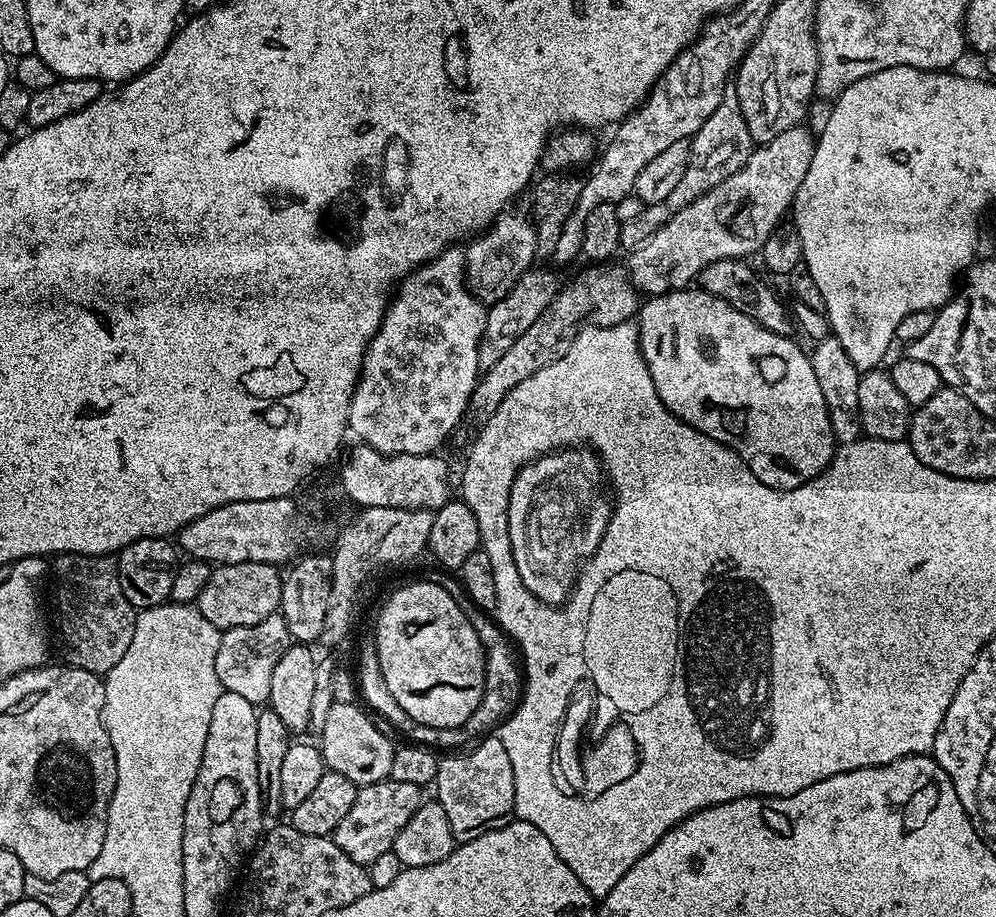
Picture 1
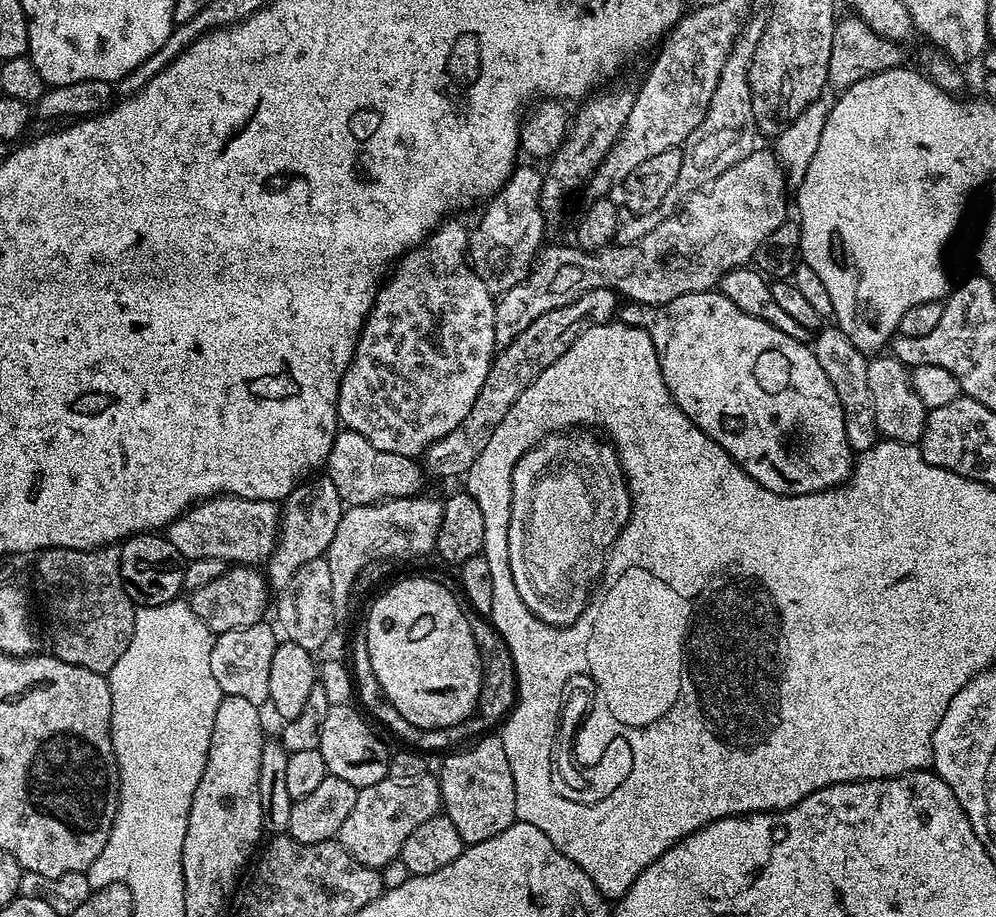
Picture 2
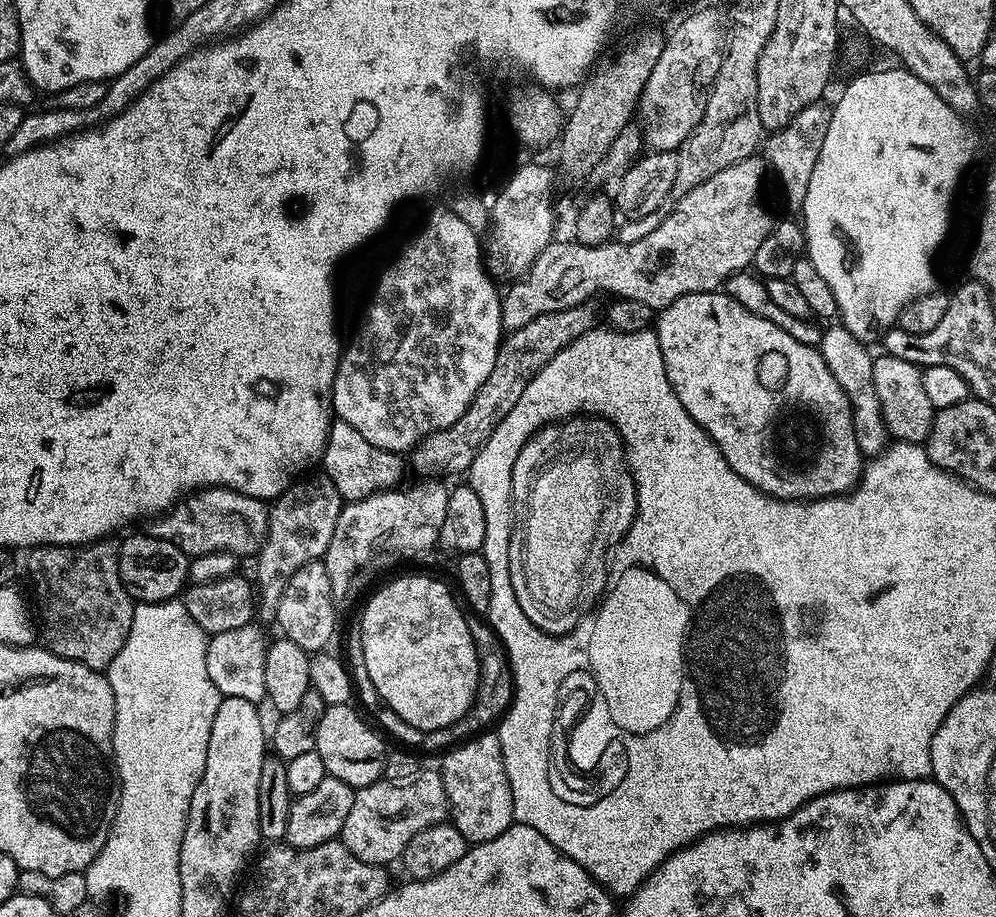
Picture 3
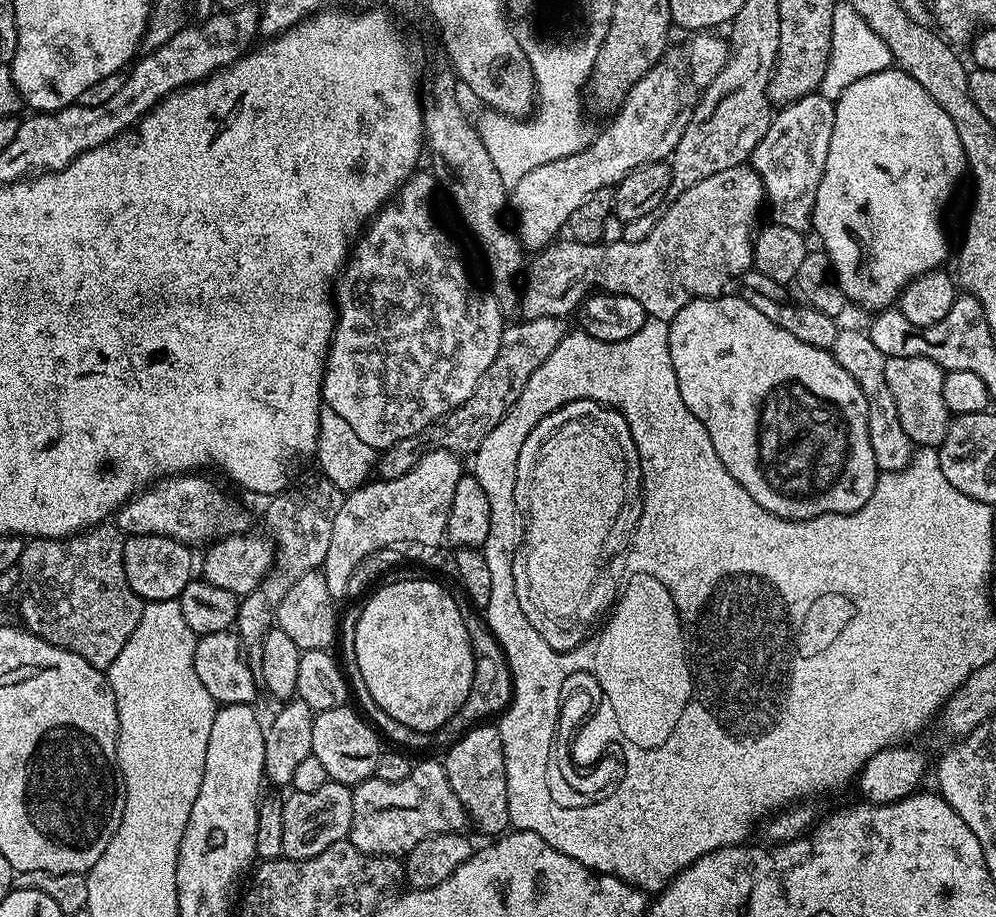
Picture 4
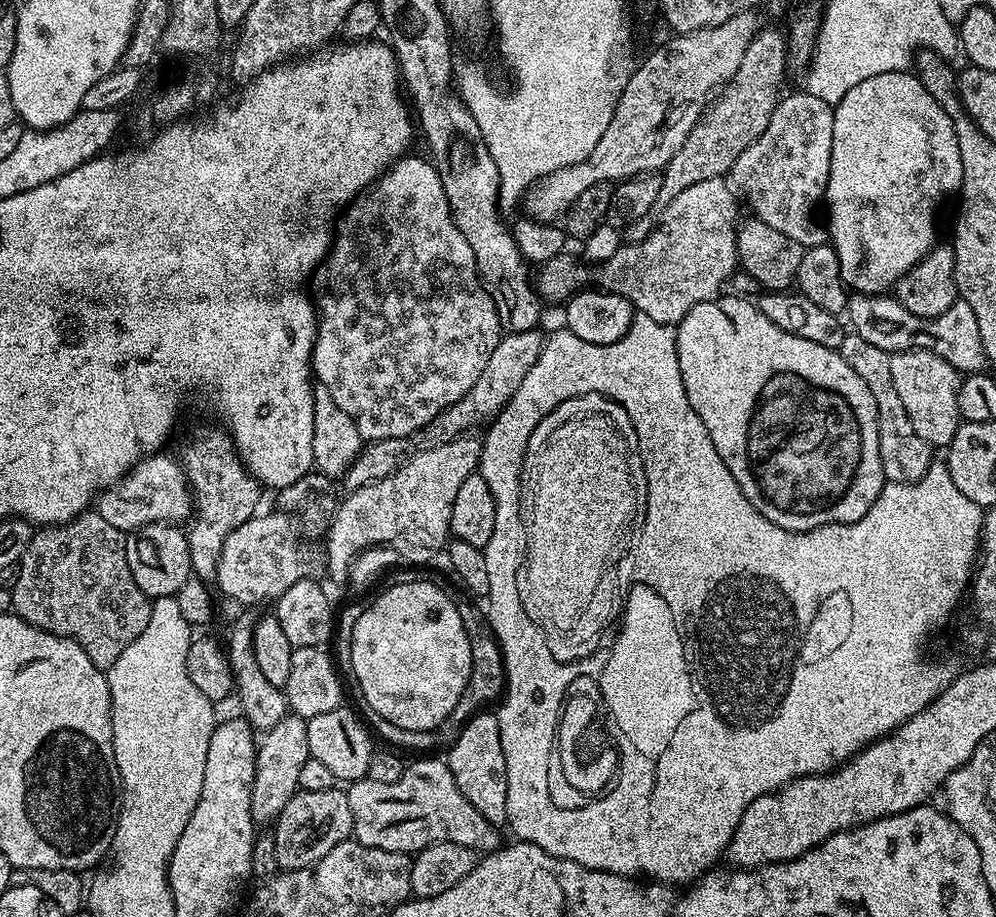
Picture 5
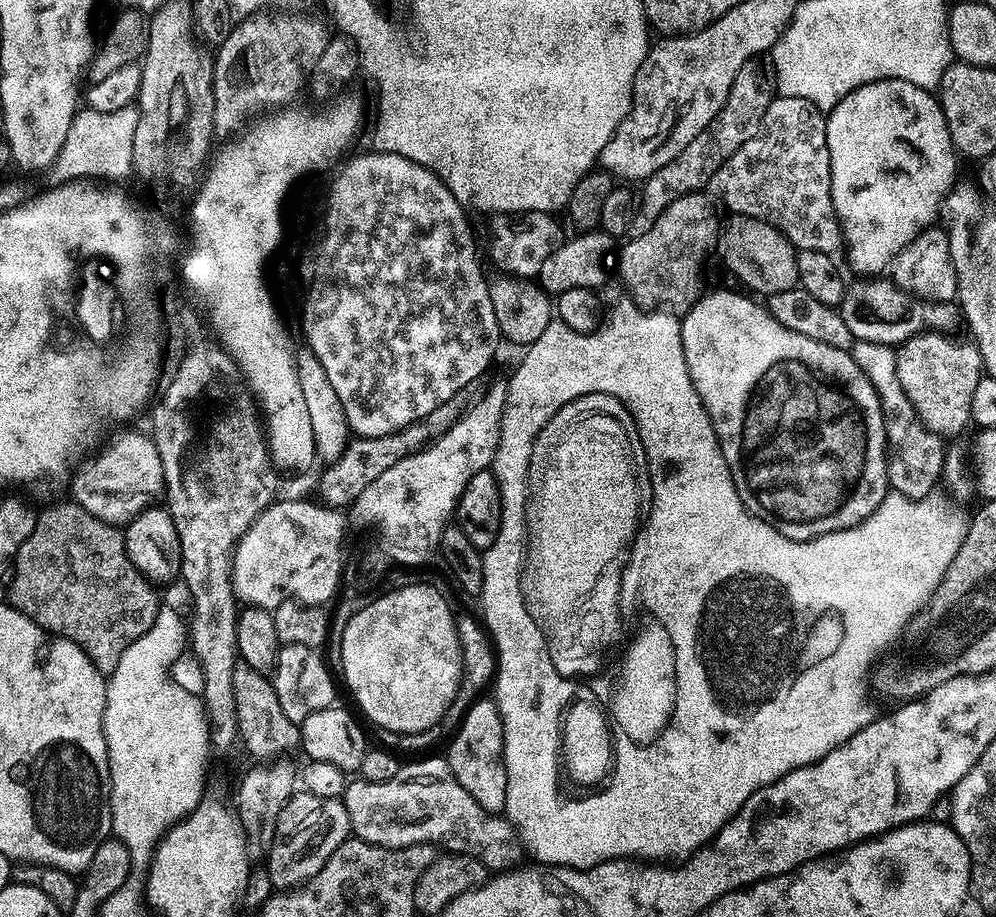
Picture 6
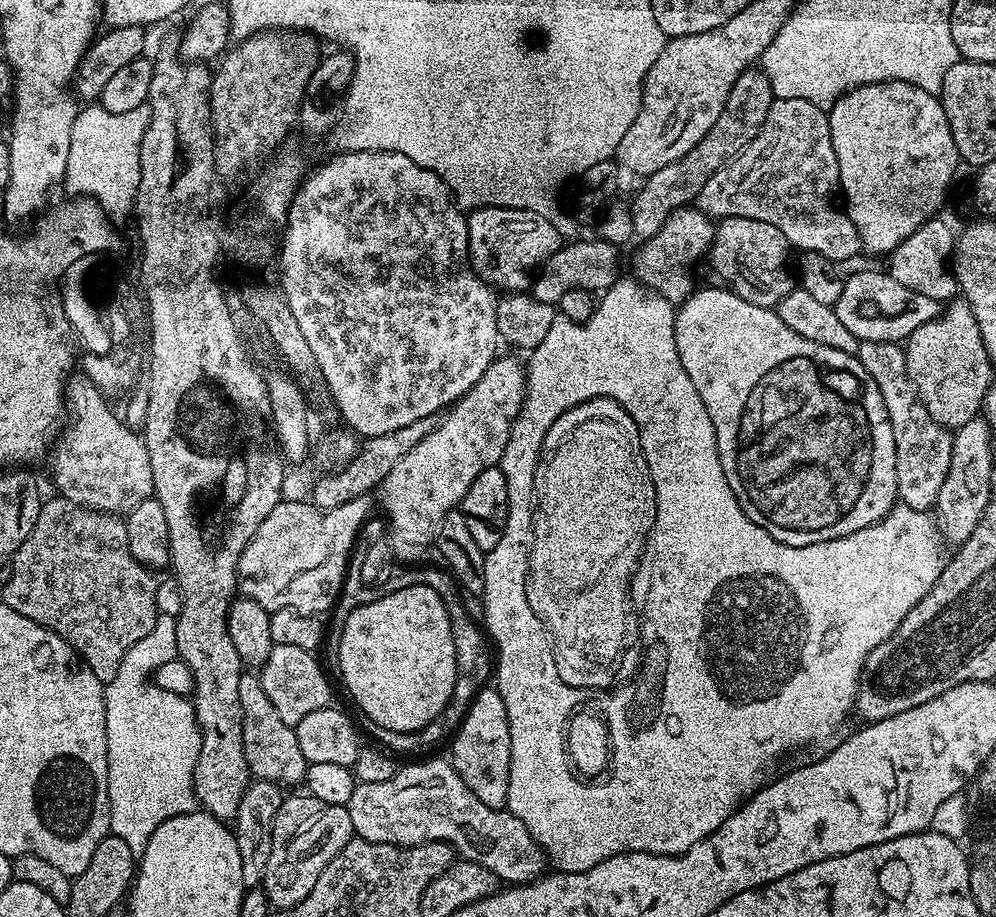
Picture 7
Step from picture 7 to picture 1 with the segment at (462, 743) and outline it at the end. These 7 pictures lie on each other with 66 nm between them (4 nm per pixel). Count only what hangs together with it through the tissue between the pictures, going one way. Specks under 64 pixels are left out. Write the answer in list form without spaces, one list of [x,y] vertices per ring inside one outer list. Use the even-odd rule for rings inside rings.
[[[485,735],[475,746],[448,755],[440,760],[436,771],[434,800],[446,810],[450,830],[457,841],[473,840],[512,823],[516,814],[514,766],[510,766],[510,754],[506,754],[506,746],[502,746],[499,735]]]

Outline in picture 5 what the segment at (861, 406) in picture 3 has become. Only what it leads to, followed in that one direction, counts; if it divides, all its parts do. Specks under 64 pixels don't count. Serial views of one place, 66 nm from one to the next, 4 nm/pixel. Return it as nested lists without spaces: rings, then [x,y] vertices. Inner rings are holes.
[[[855,334],[845,335],[838,351],[846,362],[850,362],[858,378],[870,386],[870,394],[874,394],[874,402],[878,406],[878,454],[882,458],[885,481],[890,484],[917,484],[932,464],[934,449],[919,436],[914,426],[910,426],[910,414],[906,414],[902,407],[898,390],[894,387],[894,378],[890,374],[889,353]]]

